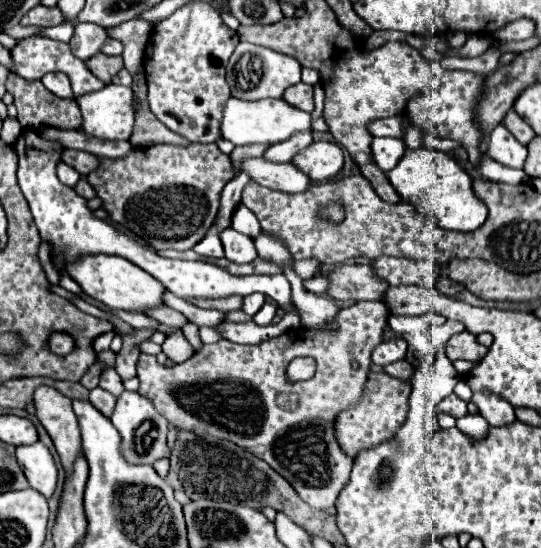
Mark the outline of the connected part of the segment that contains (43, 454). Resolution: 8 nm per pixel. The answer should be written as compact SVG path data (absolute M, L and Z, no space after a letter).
M42 442L30 446L18 446L16 458L18 464L24 468L30 486L38 490L42 496L50 498L58 484L58 468L50 450Z

